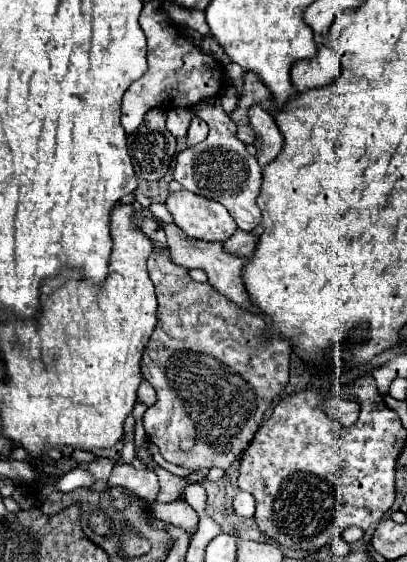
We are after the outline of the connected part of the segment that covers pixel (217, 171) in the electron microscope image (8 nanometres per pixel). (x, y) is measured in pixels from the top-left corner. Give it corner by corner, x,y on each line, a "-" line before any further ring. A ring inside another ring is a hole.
219,98
197,104
193,112
209,124
209,134
201,144
187,148
179,154
173,178
185,190
191,190
199,196
221,202
229,210
229,214
235,218
237,226
245,232
251,232
261,222
261,212
255,206
255,198
261,188
261,166
257,164
255,156
247,152
245,144
237,138
235,134
237,126
223,112

